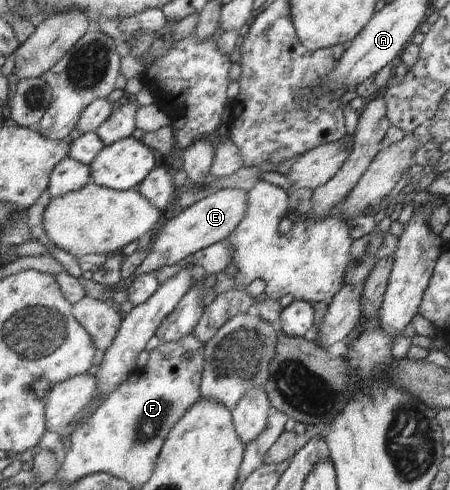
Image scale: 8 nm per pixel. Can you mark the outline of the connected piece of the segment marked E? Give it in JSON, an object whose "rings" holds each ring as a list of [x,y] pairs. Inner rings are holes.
{"rings":[[[224,188],[217,191],[198,203],[189,207],[183,214],[172,218],[163,228],[157,236],[152,240],[152,251],[150,251],[148,259],[138,268],[137,275],[148,274],[155,272],[156,269],[167,265],[174,265],[179,261],[182,261],[188,256],[194,255],[196,252],[210,247],[215,243],[227,240],[232,232],[239,227],[240,222],[247,216],[249,206],[249,192],[242,188]]]}

